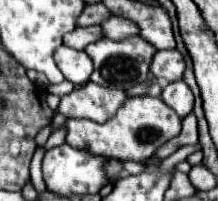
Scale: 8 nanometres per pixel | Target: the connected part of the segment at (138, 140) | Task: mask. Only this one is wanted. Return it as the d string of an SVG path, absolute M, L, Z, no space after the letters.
M136 96L136 98L128 98L120 106L116 116L104 124L92 120L66 120L66 128L68 128L66 142L78 150L88 150L94 156L104 156L104 158L148 162L162 144L166 144L170 138L180 134L182 120L160 98Z

